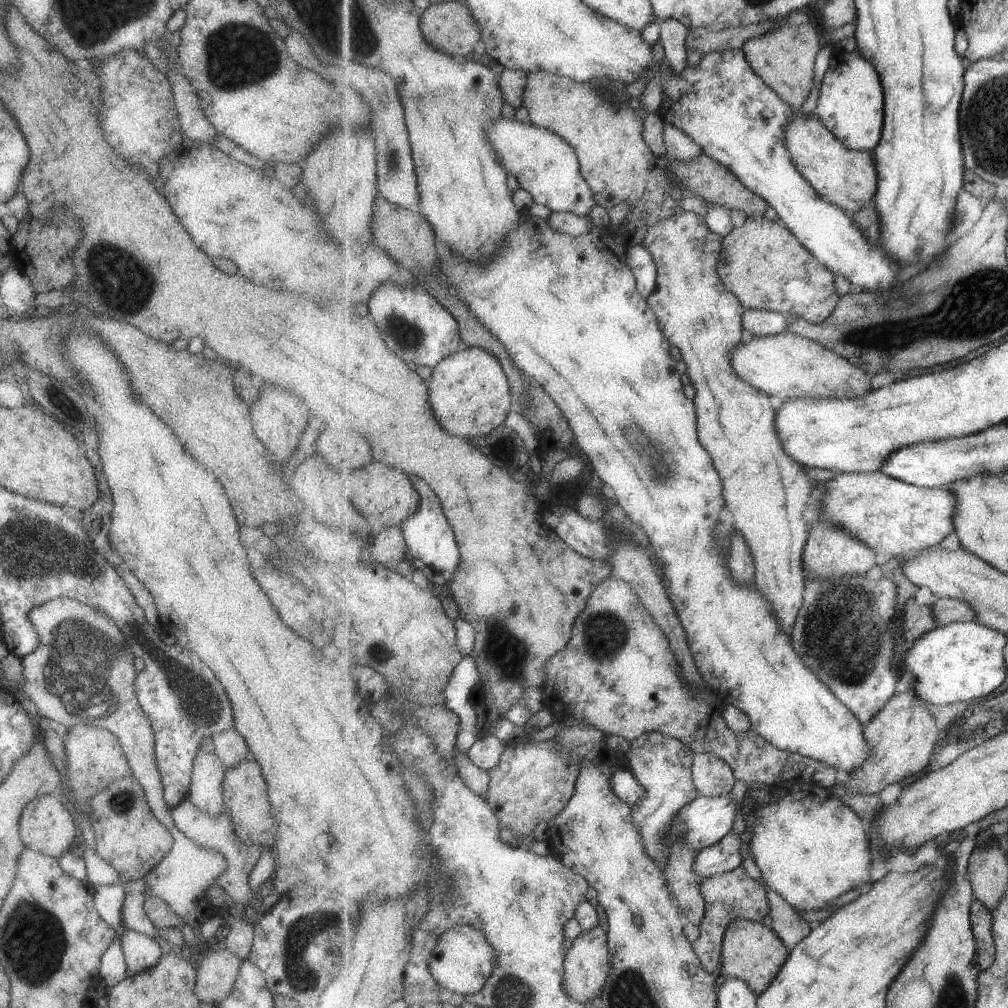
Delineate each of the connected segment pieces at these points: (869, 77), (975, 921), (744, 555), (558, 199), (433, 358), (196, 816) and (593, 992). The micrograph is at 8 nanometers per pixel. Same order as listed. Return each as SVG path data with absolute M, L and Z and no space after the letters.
M836 44L833 46L829 68L821 82L815 114L845 146L872 153L879 146L885 124L885 88L877 68L863 56L861 49L856 48L849 53Z
M979 899L972 902L972 929L978 946L981 971L989 968L996 959L996 936L994 916Z
M733 528L731 547L728 554L729 570L735 580L751 583L755 587L756 564L749 542L743 538L743 534Z
M502 117L489 128L489 142L497 152L497 162L501 162L505 170L517 178L535 203L543 204L551 213L563 211L587 216L597 205L593 189L581 172L576 149L563 136L533 123Z
M383 284L381 290L377 290L377 296L369 302L369 308L385 340L389 342L389 348L397 350L406 363L413 362L416 366L434 369L441 360L461 351L460 324L456 317L424 287Z
M185 797L177 806L170 807L169 812L171 812L171 818L177 830L187 835L187 838L192 840L193 844L197 844L197 846L207 850L213 850L213 852L224 856L227 864L225 872L215 880L214 884L217 888L222 888L226 895L225 908L231 909L233 906L248 903L252 892L252 888L248 883L248 876L251 870L253 870L253 866L257 864L262 850L259 850L259 848L249 848L247 850L249 845L241 843L237 836L235 836L229 814L227 814L225 809L223 809L219 816L211 816L201 812L194 804L191 804L188 797Z
M603 925L582 930L572 942L567 951L565 960L565 990L571 998L575 998L581 1004L587 1004L590 1000L599 999L603 994L603 988L607 984L607 978L611 974L611 952L608 946L608 929Z

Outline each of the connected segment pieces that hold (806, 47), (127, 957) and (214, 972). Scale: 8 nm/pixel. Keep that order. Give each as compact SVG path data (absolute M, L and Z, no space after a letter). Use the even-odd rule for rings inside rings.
M783 23L772 28L763 36L752 38L745 43L743 50L748 56L749 62L755 72L775 90L783 102L787 102L792 109L802 106L813 86L813 68L815 58L819 54L825 40L819 38L819 32L813 28L811 23L806 25L789 25Z
M131 929L120 936L120 946L128 974L131 975L153 968L162 955L161 946L155 940Z
M207 948L205 956L198 956L196 963L197 978L193 994L197 1000L213 1006L225 1000L231 994L241 962L243 960L233 956L226 948Z

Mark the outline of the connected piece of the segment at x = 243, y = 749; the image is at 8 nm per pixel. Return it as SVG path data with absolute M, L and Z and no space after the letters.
M236 729L215 734L211 736L211 740L215 756L219 758L225 768L233 768L250 757L246 742Z

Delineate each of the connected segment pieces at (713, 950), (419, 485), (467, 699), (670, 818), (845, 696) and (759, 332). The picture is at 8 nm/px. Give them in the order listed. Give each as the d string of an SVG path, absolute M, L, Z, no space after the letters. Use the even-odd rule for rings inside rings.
M742 866L720 875L704 879L702 893L706 900L705 918L699 927L699 936L695 944L695 952L701 958L707 972L715 972L722 964L723 944L728 926L737 919L761 922L769 914L769 892L763 882L753 880Z
M412 480L413 486L421 495L419 510L411 518L401 524L409 545L409 561L415 565L431 582L435 594L452 594L451 582L461 562L460 544L457 544L452 524L449 522L443 508L443 503L437 493L425 480Z
M471 651L455 668L455 674L445 691L446 706L457 712L462 720L456 746L463 752L467 752L480 737L476 734L482 715L476 701L480 678L477 658Z
M660 732L645 733L634 742L630 742L629 766L647 790L643 800L632 804L633 824L641 832L647 856L651 856L655 863L664 869L671 855L671 826L681 809L699 796L693 780L695 759L696 753L687 743Z
M804 571L804 574L806 575L805 600L792 632L797 654L801 654L807 666L813 668L813 672L817 670L817 676L851 708L853 714L862 723L867 724L895 696L897 682L900 682L902 668L901 665L895 666L895 646L897 646L897 638L904 632L905 613L899 614L897 608L897 596L899 596L897 584L893 580L879 576L877 571L841 576L837 580L835 578L817 580L811 572Z
M749 308L745 310L743 316L743 326L754 336L769 336L785 333L789 328L787 313L771 312L771 310L761 310Z

